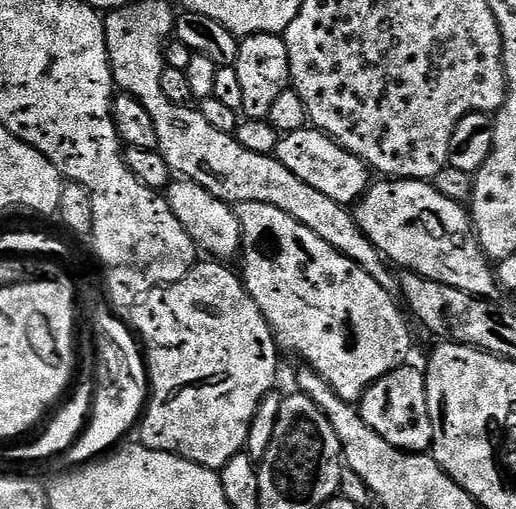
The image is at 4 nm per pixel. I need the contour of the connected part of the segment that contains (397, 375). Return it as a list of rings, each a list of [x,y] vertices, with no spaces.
[[[407,363],[377,379],[359,398],[357,408],[363,422],[395,449],[421,454],[430,450],[433,443],[433,423],[429,419],[427,378],[422,368],[414,369],[411,363]]]

